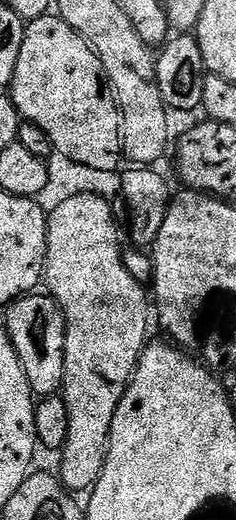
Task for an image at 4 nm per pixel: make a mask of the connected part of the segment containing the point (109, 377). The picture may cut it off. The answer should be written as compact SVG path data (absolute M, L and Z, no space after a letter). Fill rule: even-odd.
M82 194L73 196L73 200L65 200L65 204L57 204L47 216L45 290L62 308L67 325L61 397L69 408L69 436L61 451L63 459L59 462L57 477L71 492L90 491L105 468L113 416L135 374L143 348L148 345L147 321L153 318L148 291L147 294L143 291L142 284L123 263L123 250L119 247L119 226L115 223L111 206L108 199L100 198L97 194Z

